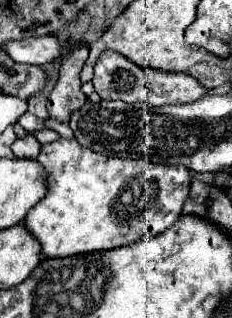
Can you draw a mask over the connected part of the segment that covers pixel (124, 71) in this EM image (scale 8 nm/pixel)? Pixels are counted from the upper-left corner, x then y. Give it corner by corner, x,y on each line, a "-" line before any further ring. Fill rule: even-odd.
105,50
97,64
95,64
95,76
93,76
93,88
103,100
123,100
129,104
135,102
149,102
153,106
163,104
187,104
199,100
207,90
199,86
199,82
193,82
191,76
185,74
173,74
173,72
149,72
141,66
135,66
121,54
113,50

